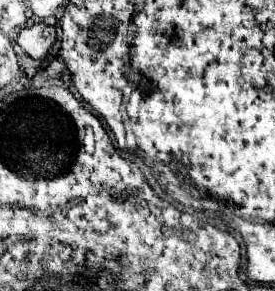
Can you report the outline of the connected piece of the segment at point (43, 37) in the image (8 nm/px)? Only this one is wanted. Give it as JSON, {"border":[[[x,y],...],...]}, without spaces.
{"border":[[[35,23],[31,27],[25,27],[21,29],[17,43],[29,57],[43,59],[55,43],[55,27],[47,23]]]}

